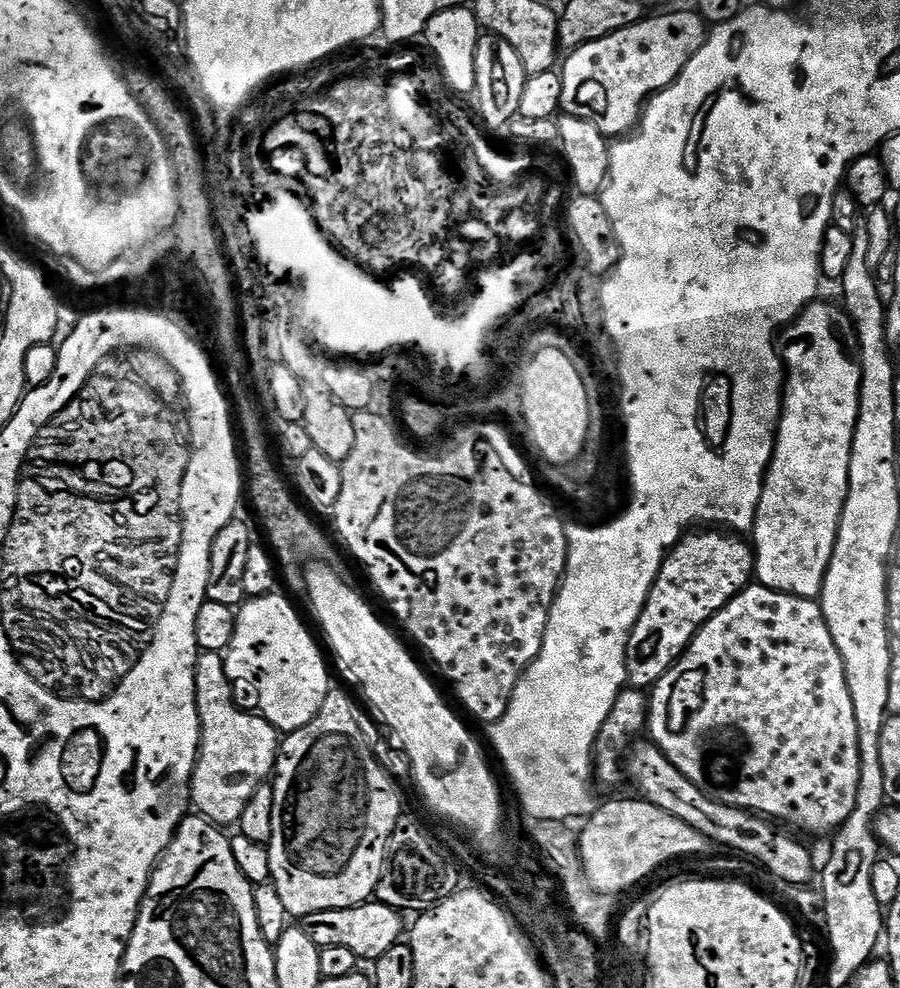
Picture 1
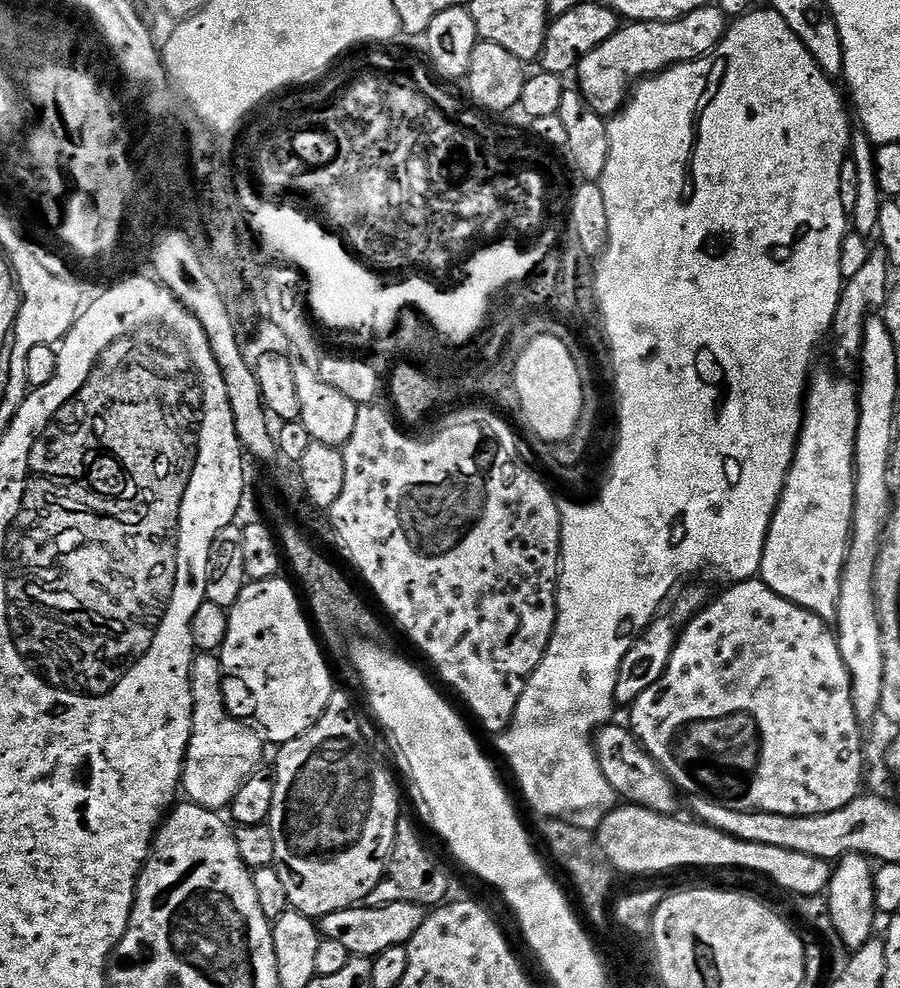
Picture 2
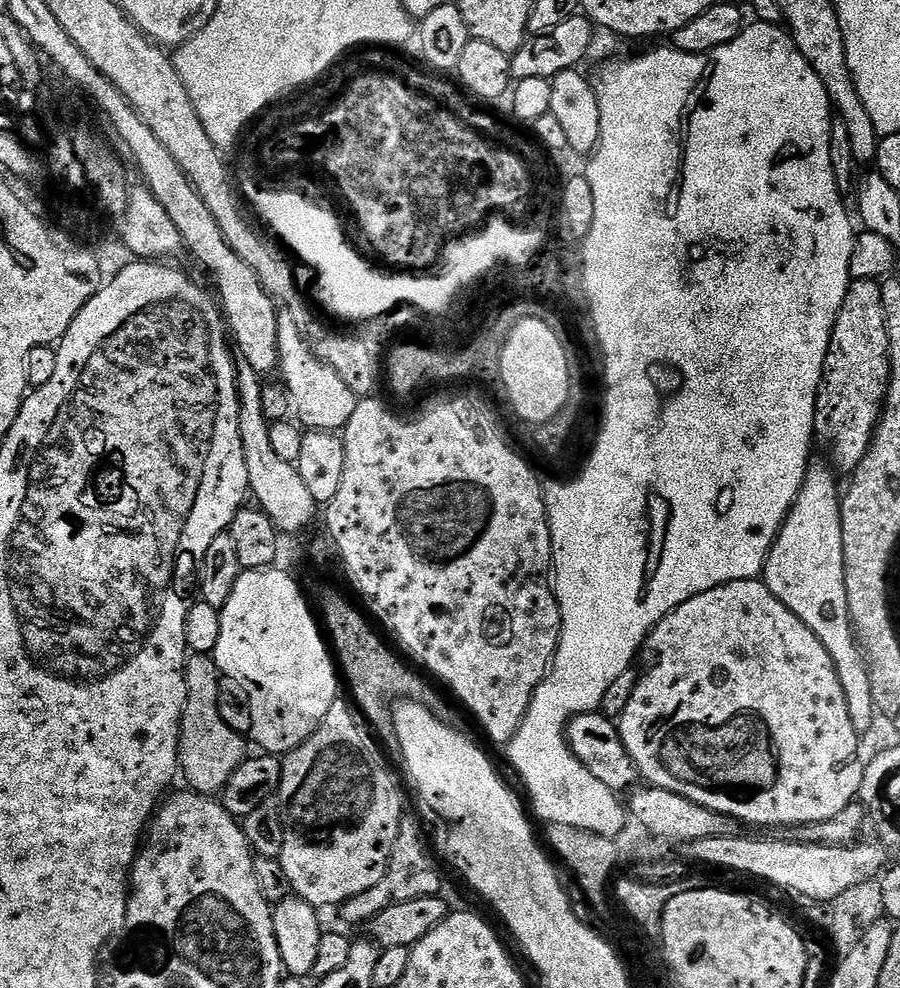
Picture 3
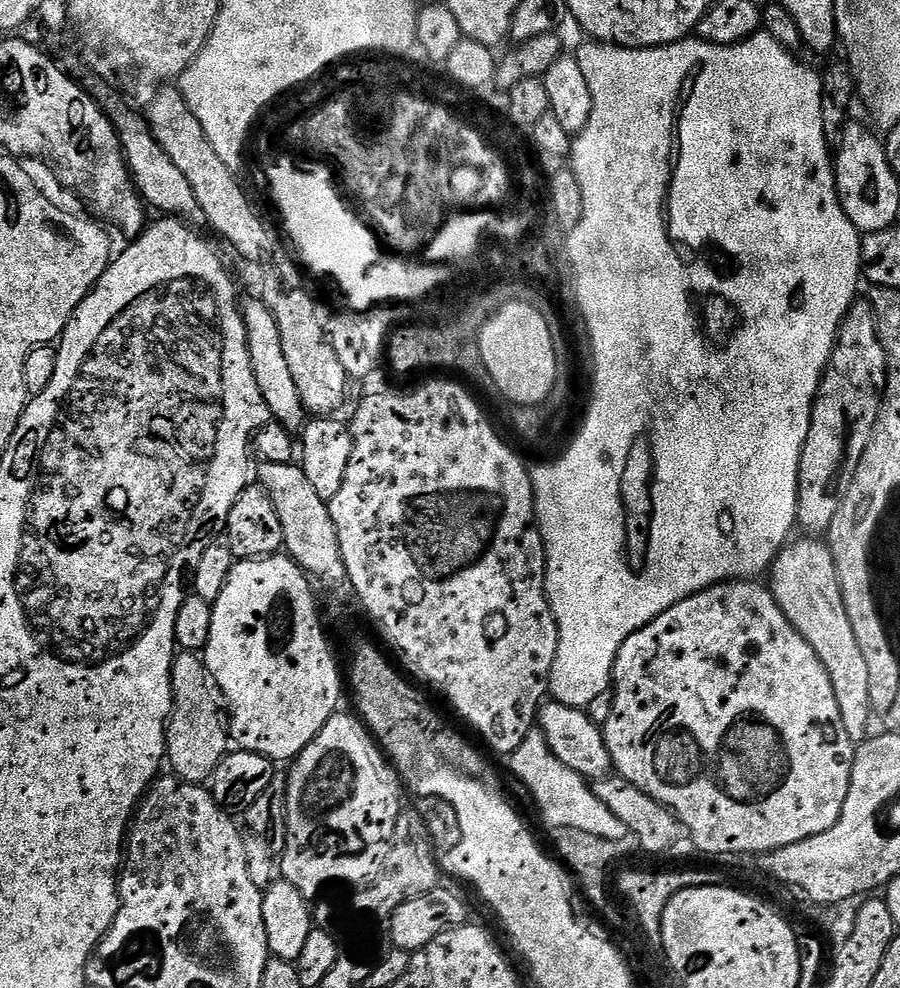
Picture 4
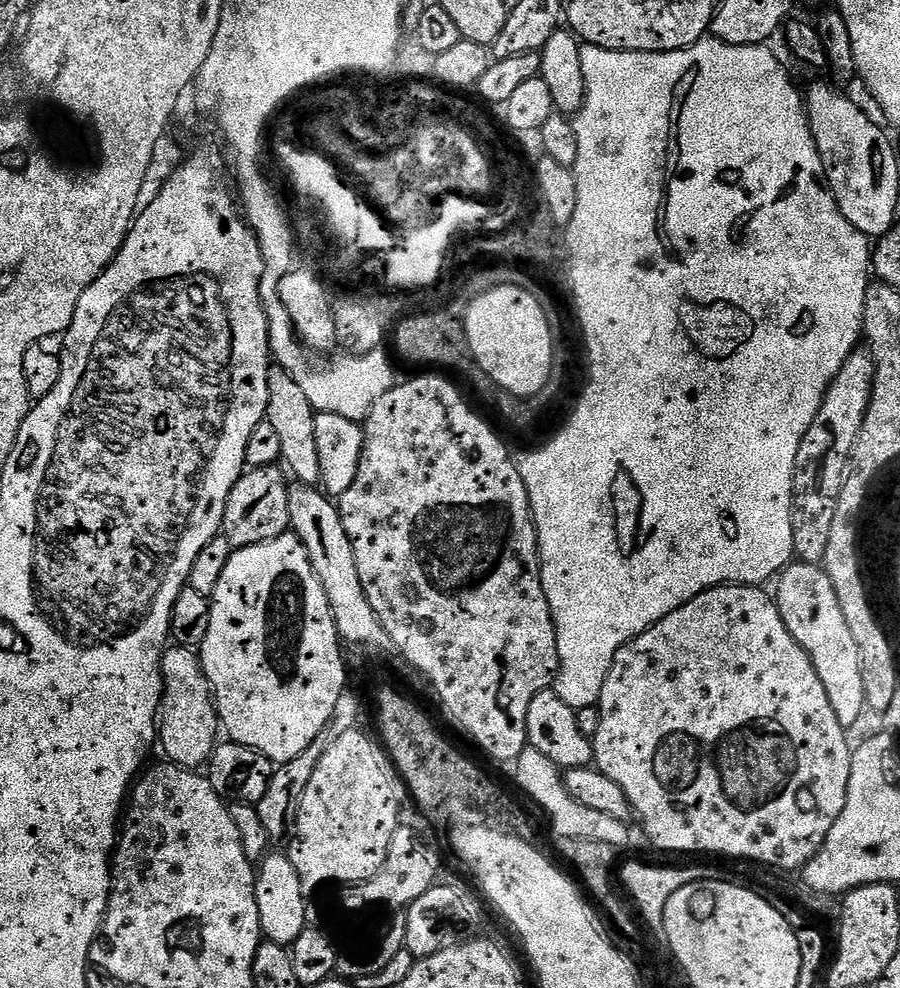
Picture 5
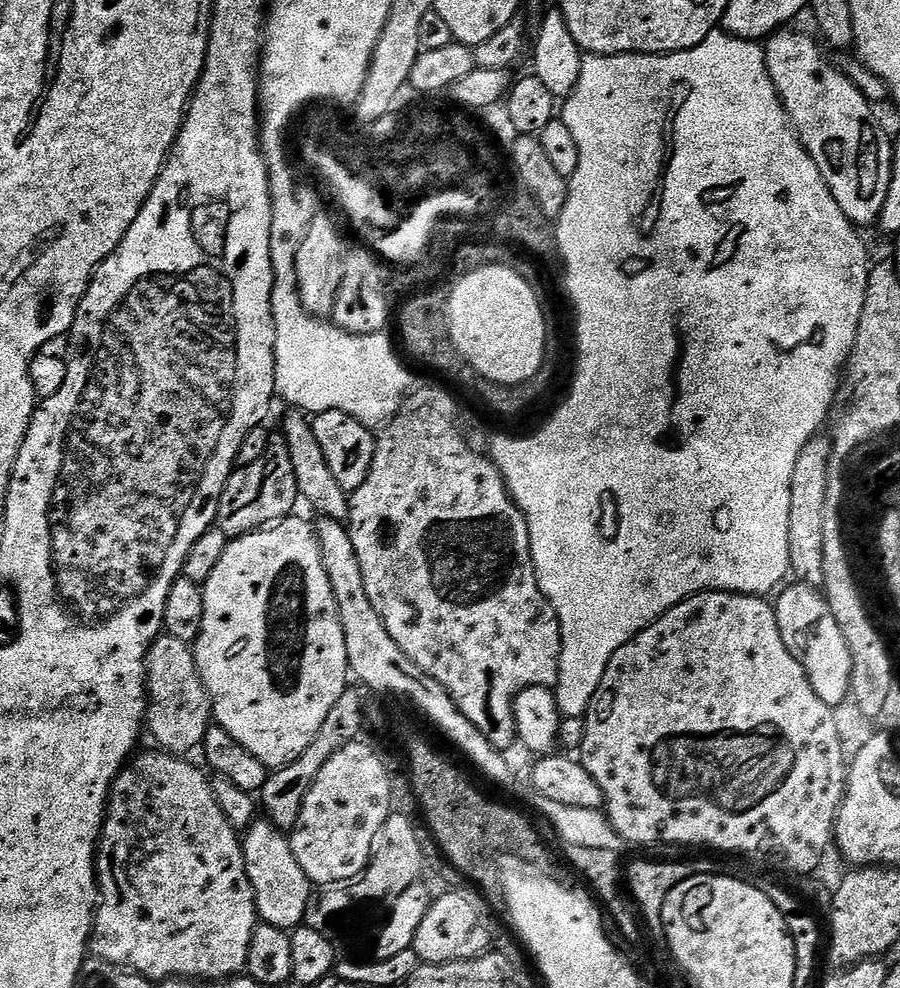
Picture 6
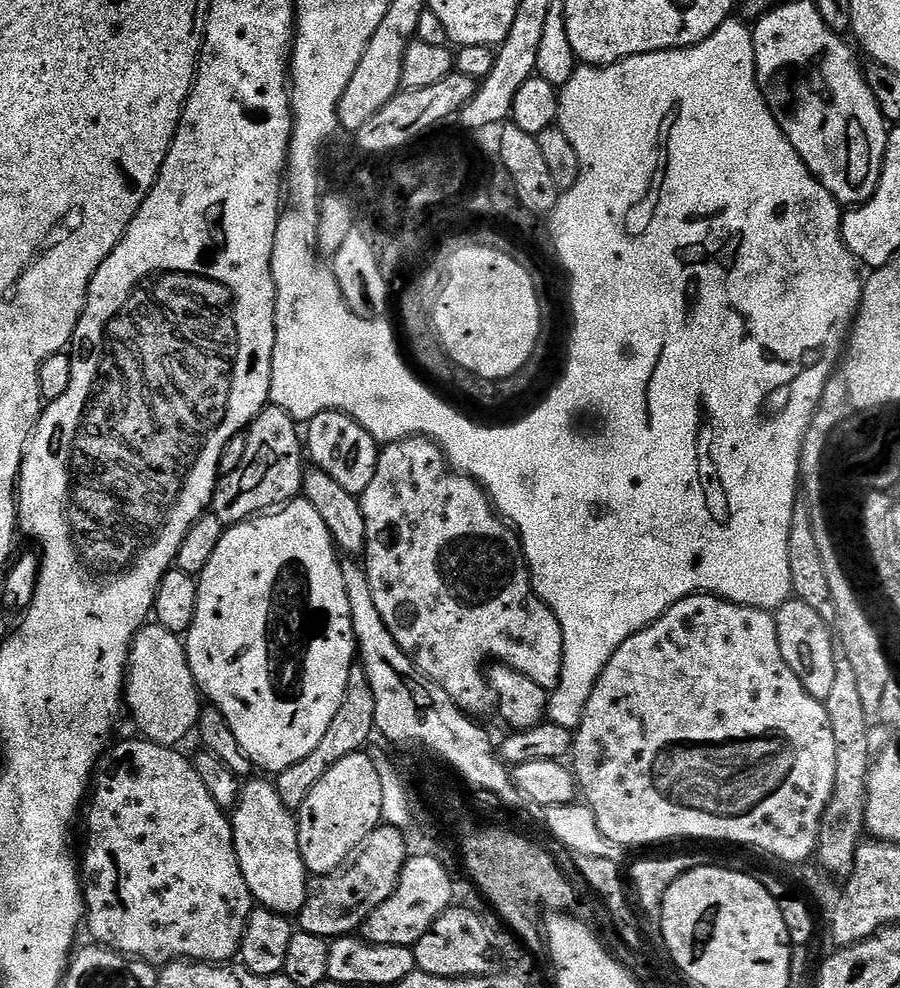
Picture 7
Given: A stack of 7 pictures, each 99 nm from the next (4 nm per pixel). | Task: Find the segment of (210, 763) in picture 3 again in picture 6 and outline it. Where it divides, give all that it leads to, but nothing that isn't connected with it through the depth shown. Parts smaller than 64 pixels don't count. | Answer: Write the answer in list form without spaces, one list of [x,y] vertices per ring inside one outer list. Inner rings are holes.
[[[161,634],[148,652],[148,714],[146,728],[159,747],[169,754],[188,754],[201,747],[213,723],[212,702],[200,681],[193,645]]]

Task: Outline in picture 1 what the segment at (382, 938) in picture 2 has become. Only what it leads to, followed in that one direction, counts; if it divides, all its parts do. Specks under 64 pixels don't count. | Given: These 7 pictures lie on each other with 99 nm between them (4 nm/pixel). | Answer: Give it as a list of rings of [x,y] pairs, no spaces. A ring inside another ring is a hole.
[[[369,902],[367,904],[359,904],[353,908],[339,908],[338,910],[326,910],[325,912],[315,912],[309,916],[303,917],[302,927],[304,933],[310,937],[310,942],[314,942],[314,946],[319,948],[329,948],[330,946],[342,946],[346,950],[354,950],[354,954],[361,961],[368,960],[374,962],[378,958],[382,958],[382,954],[386,954],[386,950],[390,950],[390,946],[401,943],[403,934],[406,932],[406,924],[404,928],[405,917],[401,915],[397,909],[391,908],[388,904],[379,902]]]

